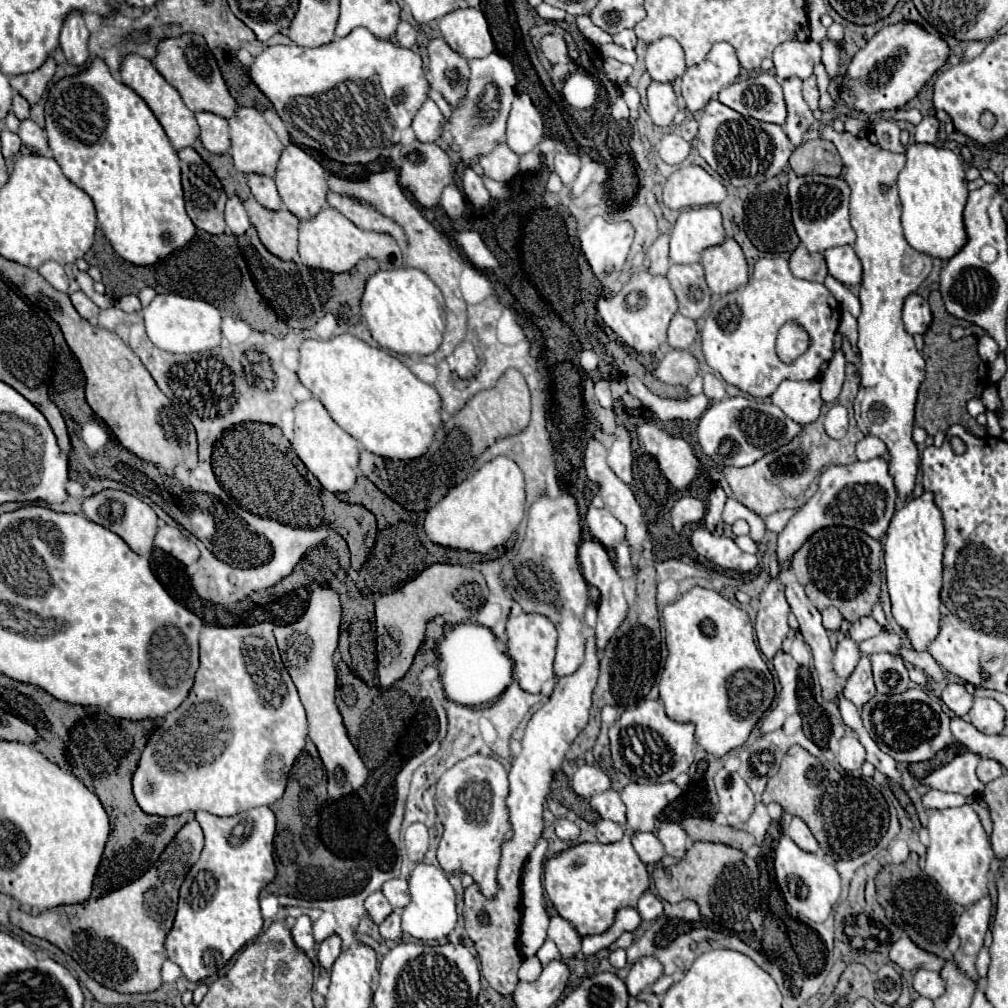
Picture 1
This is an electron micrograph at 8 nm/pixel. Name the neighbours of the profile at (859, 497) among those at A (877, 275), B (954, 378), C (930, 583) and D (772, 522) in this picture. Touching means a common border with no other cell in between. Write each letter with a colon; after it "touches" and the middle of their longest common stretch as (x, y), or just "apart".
A: touches (893, 481)
B: apart
C: touches (890, 521)
D: touches (788, 521)

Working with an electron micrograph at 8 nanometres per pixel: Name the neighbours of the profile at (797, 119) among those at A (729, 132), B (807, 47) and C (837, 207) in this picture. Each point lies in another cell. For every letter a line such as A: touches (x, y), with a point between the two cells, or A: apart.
A: touches (787, 137)
B: touches (792, 76)
C: apart

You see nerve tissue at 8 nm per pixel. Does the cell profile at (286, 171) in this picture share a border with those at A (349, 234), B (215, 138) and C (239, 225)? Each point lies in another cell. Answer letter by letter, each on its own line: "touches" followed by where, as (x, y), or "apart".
A: touches (313, 217)
B: apart
C: apart

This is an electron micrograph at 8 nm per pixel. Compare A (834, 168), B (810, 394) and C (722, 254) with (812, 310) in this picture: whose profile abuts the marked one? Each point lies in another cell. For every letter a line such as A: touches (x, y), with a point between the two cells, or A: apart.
A: apart
B: touches (799, 380)
C: touches (736, 289)

